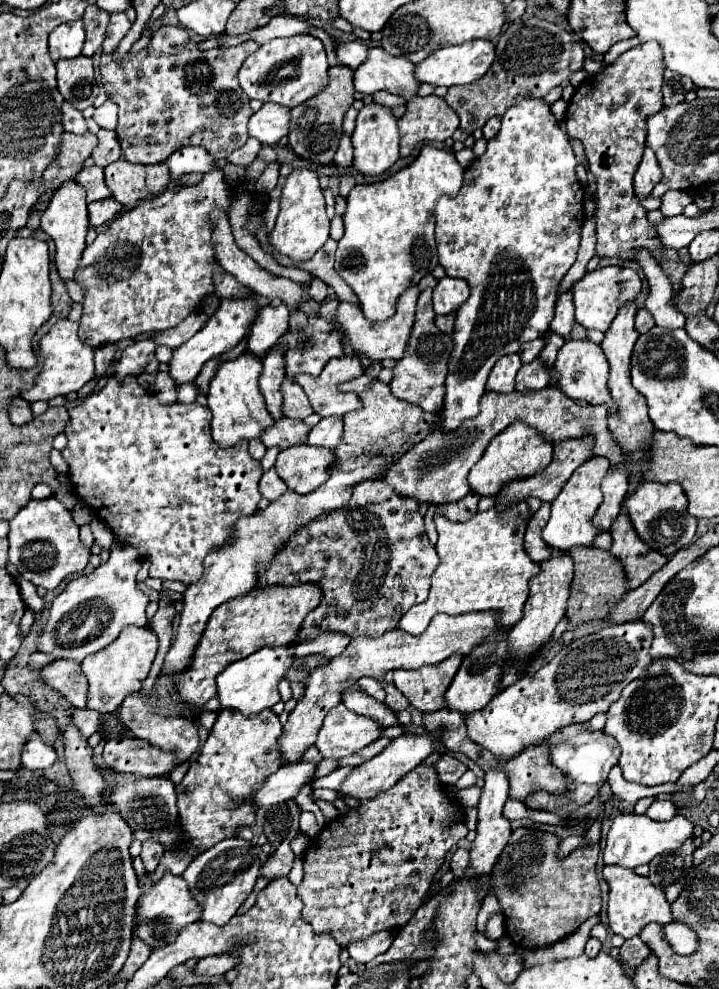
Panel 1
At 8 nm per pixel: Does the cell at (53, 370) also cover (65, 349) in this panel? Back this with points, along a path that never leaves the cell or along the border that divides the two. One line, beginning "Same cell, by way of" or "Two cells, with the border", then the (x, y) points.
Same cell, by way of (62, 364)

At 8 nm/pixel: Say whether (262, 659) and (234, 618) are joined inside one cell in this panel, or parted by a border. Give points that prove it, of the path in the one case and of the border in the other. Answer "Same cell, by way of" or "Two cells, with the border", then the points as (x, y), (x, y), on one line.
Two cells, with the border (216, 697), (218, 694), (216, 687), (217, 676), (229, 664), (238, 662), (254, 654), (257, 650), (262, 650), (266, 647), (293, 644)

